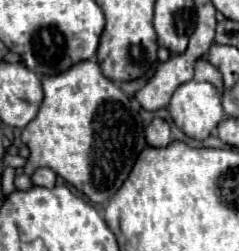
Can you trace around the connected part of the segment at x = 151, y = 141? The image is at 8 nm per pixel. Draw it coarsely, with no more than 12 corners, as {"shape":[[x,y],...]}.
{"shape":[[154,118],[146,128],[146,142],[166,148],[172,142],[168,122]]}

